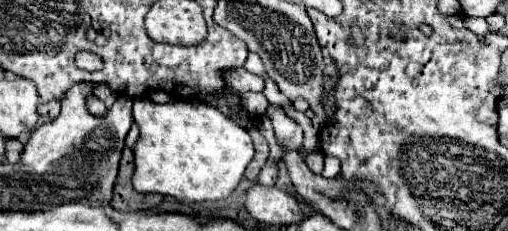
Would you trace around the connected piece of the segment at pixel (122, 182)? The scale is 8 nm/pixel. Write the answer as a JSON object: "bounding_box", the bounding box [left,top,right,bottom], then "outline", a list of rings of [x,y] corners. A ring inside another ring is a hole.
{"bounding_box":[112,147,160,211],"outline":[[[130,147],[122,149],[120,169],[114,183],[114,197],[112,207],[116,211],[146,211],[160,205],[160,195],[154,193],[136,193],[132,187],[132,171],[134,171],[134,153]]]}

